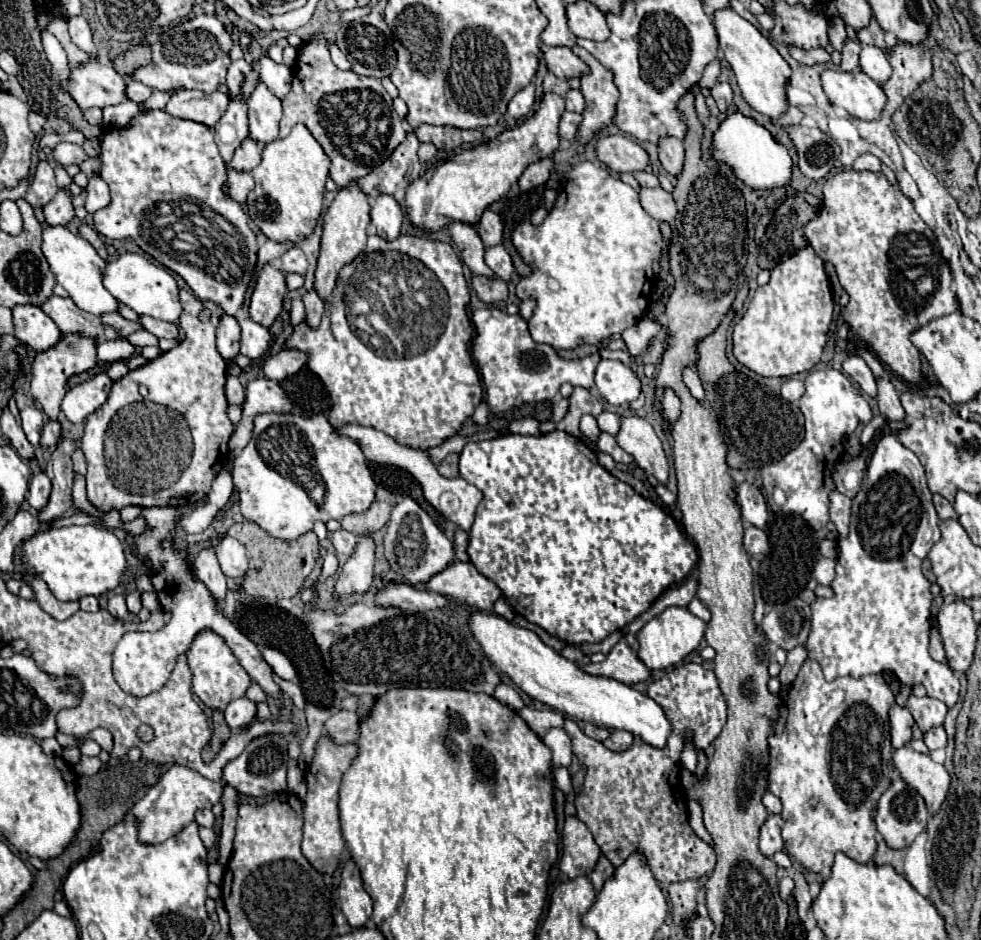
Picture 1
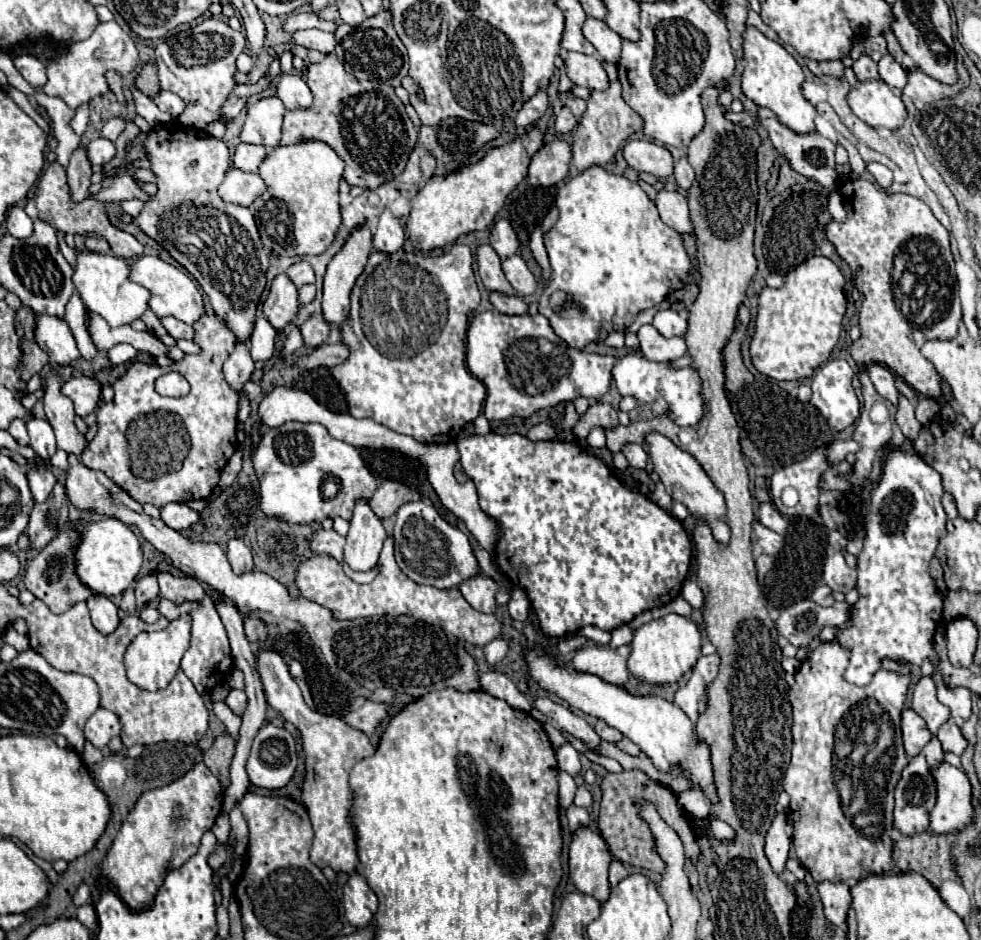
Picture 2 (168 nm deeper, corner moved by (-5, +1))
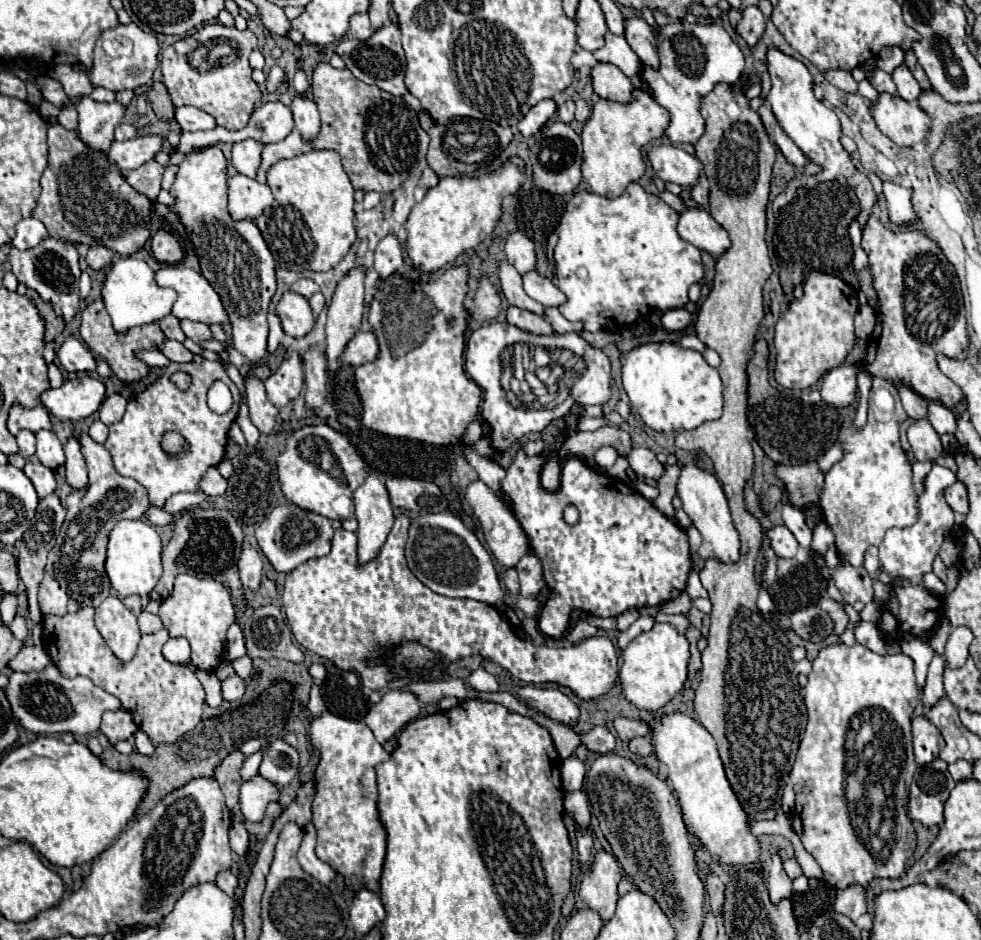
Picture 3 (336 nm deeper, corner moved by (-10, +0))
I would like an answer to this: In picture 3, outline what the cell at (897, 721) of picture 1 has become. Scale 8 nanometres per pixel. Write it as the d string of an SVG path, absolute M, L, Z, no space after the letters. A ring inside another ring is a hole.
M924 716L912 718L912 736L914 736L914 756L918 766L930 764L934 758L938 758L940 750L946 744L940 730Z

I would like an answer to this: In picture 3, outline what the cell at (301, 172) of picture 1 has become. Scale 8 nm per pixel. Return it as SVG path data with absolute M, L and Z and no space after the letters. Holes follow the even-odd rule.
M310 150L306 154L280 160L268 170L268 186L274 194L274 204L264 210L256 222L262 238L266 240L278 268L294 272L326 272L334 268L350 250L356 240L354 230L354 188L348 174L340 164L340 156L332 150Z

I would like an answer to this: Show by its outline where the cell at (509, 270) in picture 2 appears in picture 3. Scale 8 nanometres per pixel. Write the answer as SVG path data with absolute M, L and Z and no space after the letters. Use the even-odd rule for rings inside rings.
M528 272L528 276L524 276L524 290L530 298L534 298L546 308L556 308L566 302L566 294L560 292L560 288L556 288L548 278L540 276L538 272Z

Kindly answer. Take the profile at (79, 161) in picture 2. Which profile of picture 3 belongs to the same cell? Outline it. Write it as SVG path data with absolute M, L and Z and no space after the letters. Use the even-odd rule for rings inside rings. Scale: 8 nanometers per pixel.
M80 96L76 102L78 110L78 132L86 144L96 150L108 150L114 140L114 128L126 114L126 106L118 100L96 102L90 96Z

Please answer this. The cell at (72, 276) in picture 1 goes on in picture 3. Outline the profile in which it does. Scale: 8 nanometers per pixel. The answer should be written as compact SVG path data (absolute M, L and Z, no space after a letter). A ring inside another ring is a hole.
M118 258L114 260L104 288L102 288L102 298L106 304L106 310L112 318L112 324L118 332L124 332L128 328L134 326L144 326L150 322L158 322L164 316L168 316L172 312L172 304L176 302L178 294L172 288L162 288L156 284L154 278L154 270L140 258Z

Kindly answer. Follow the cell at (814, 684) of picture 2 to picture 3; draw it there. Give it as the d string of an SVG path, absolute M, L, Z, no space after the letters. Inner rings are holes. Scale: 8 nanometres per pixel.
M844 644L826 646L812 662L812 672L808 674L808 684L804 688L804 704L808 708L808 724L804 738L800 740L794 766L790 770L790 780L796 794L792 825L806 852L812 854L814 860L820 864L822 878L842 890L854 884L866 888L874 878L900 878L916 850L914 822L906 814L908 786L918 768L912 754L910 734L910 718L918 704L914 660L906 654L882 656L862 644L856 644L852 648ZM864 708L884 710L896 724L900 724L906 744L906 768L902 768L894 788L896 818L893 835L896 837L896 845L884 864L876 862L866 846L858 840L848 820L848 806L844 796L844 744L848 726L852 716L860 714Z

